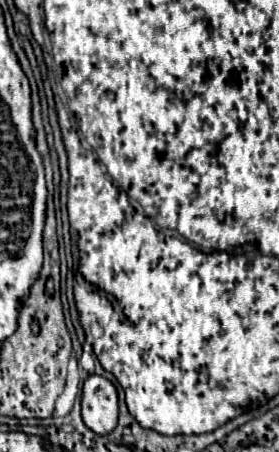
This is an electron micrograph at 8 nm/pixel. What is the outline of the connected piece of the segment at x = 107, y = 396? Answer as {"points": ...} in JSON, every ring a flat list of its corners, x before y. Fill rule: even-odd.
{"points":[[91,374,83,384,83,416,87,416,89,426,99,426,97,434,111,432,117,426,117,390,115,386,97,374],[87,390,93,392,93,412,91,406,85,410]]}

